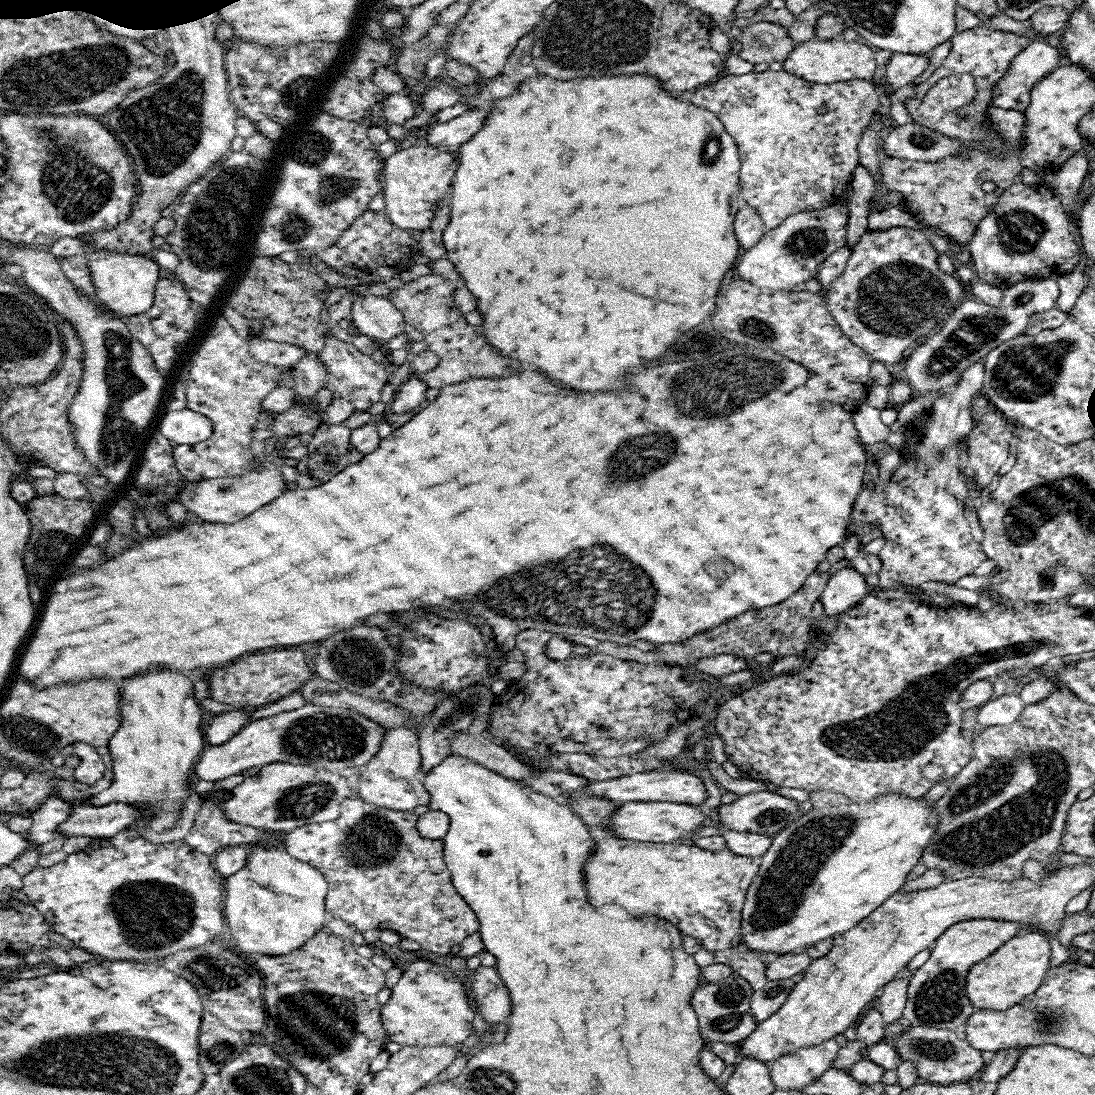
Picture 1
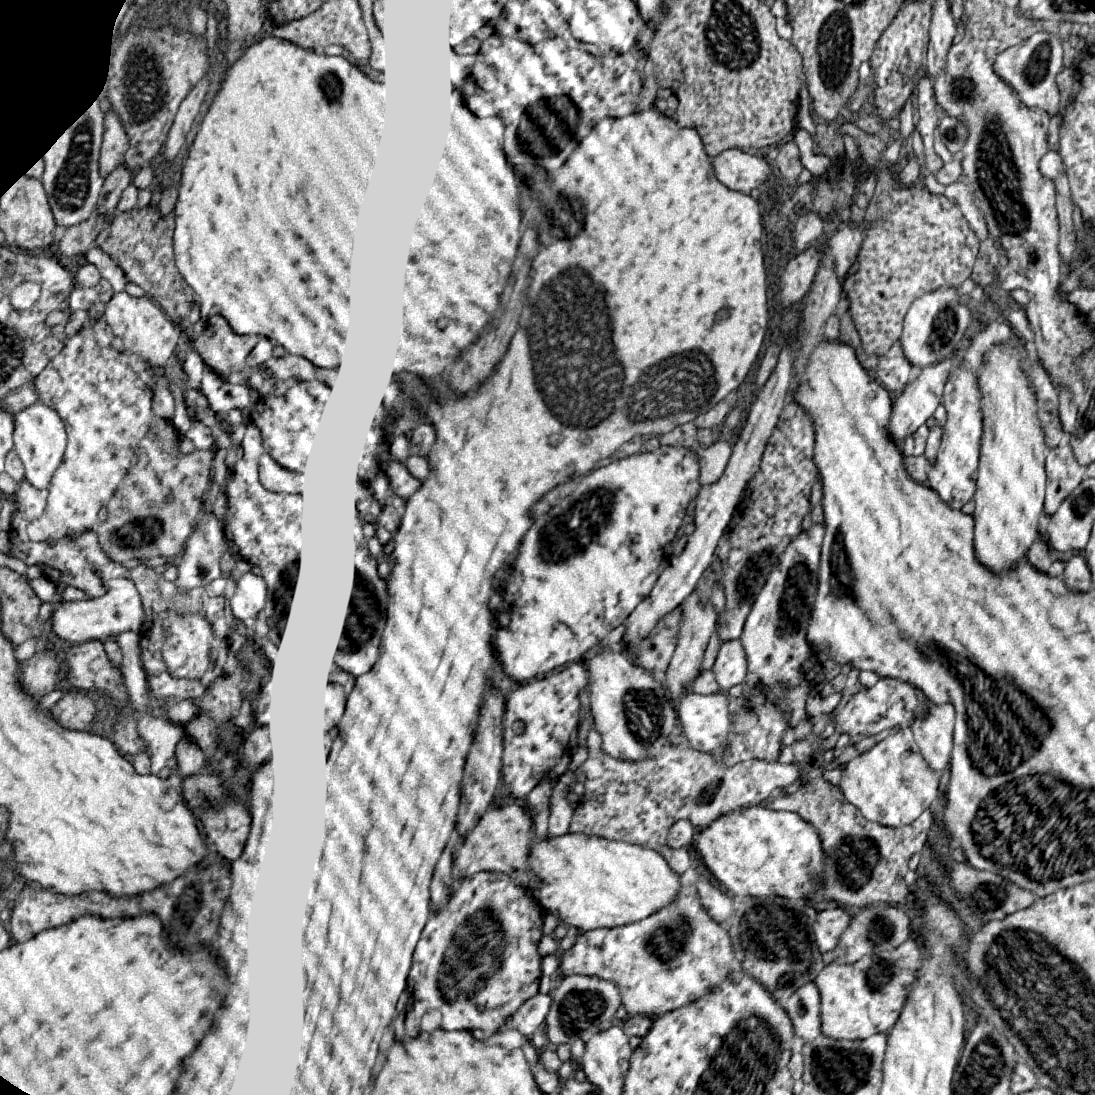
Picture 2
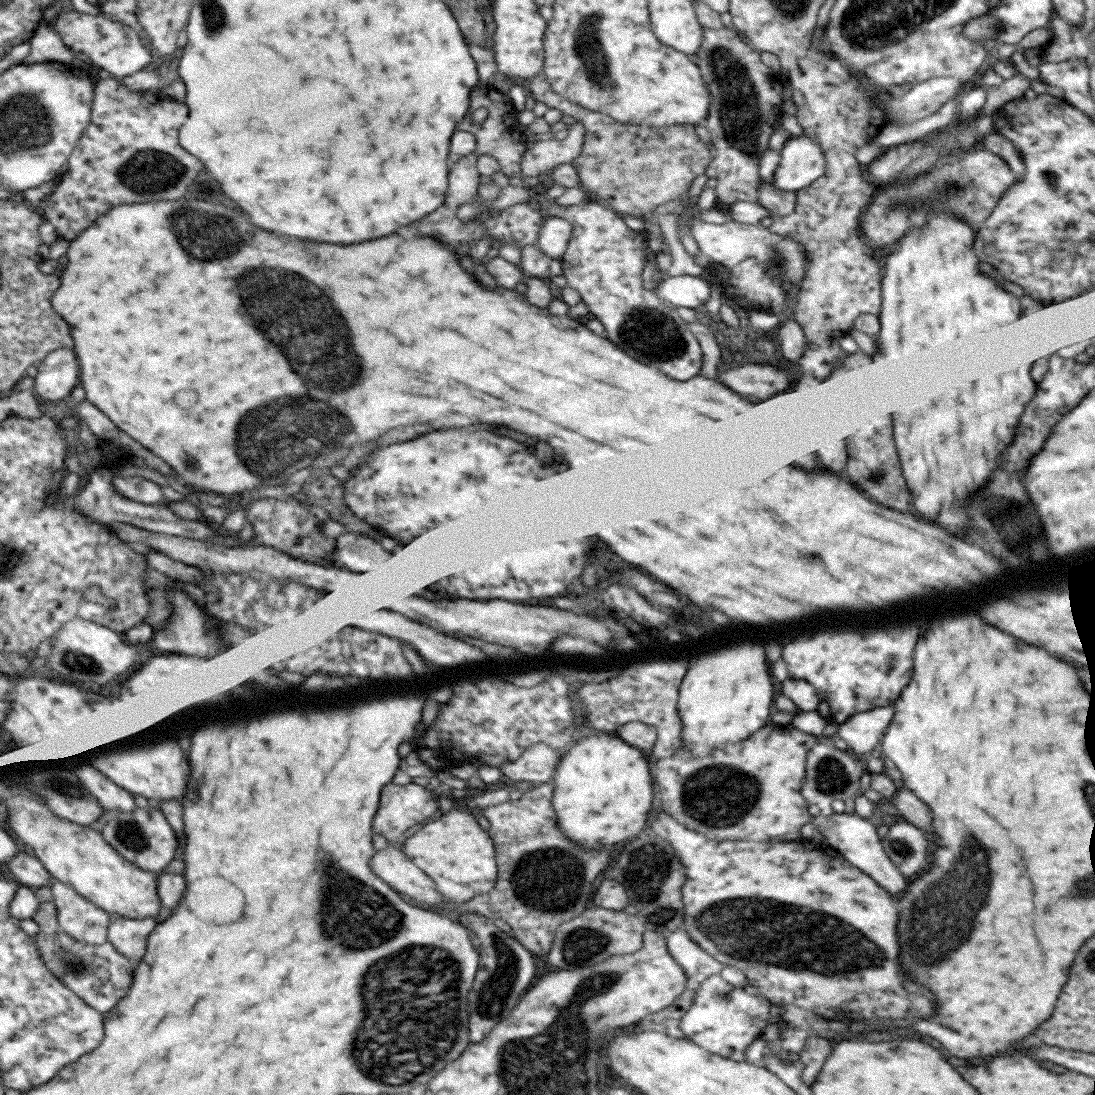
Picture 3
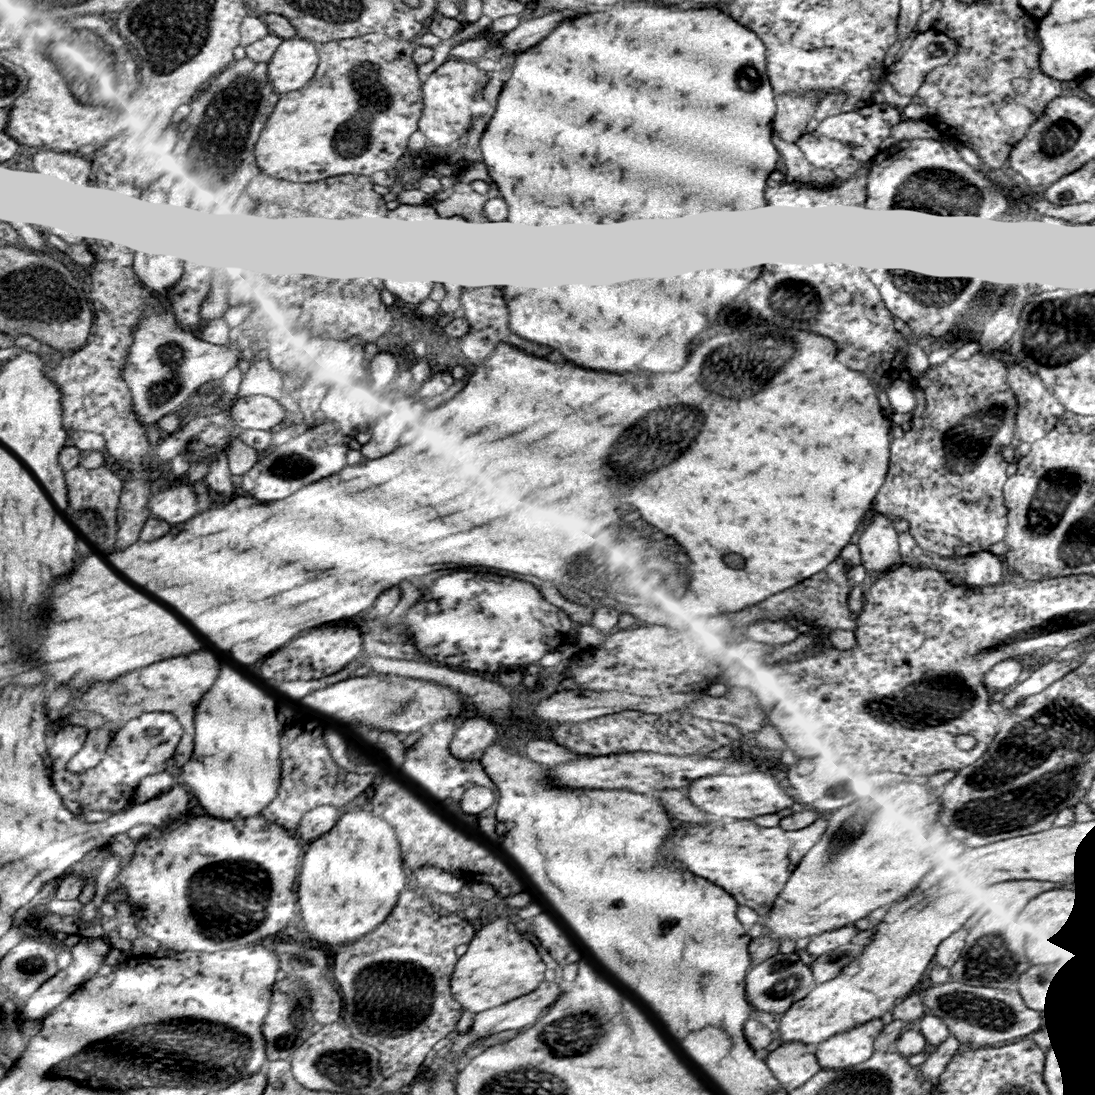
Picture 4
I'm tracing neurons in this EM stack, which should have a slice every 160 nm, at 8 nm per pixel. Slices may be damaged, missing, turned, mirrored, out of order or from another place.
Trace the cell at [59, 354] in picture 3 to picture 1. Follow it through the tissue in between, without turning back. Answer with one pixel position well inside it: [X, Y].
[846, 587]

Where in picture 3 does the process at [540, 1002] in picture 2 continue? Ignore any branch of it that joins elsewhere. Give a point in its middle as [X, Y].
[863, 732]

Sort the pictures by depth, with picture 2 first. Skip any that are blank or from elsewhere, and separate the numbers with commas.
2, 3, 4, 1

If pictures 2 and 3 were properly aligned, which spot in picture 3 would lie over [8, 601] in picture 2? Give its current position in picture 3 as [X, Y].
[823, 104]

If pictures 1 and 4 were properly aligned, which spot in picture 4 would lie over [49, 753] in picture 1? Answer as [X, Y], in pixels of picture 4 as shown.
[125, 731]

